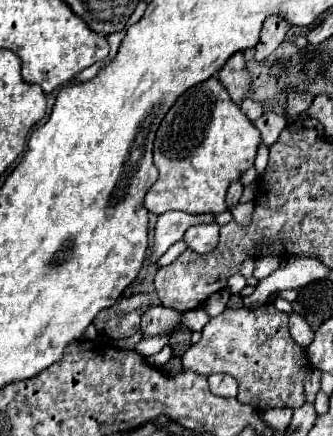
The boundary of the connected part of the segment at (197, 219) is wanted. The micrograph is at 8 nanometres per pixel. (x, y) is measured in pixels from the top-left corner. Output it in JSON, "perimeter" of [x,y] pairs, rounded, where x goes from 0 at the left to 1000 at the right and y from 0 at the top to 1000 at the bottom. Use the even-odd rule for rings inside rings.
{"perimeter":[[[511,484],[474,498],[462,530],[462,571],[450,585],[450,603],[468,603],[529,553],[541,553],[565,521],[595,511],[643,511],[637,493],[571,493],[547,484]]]}

